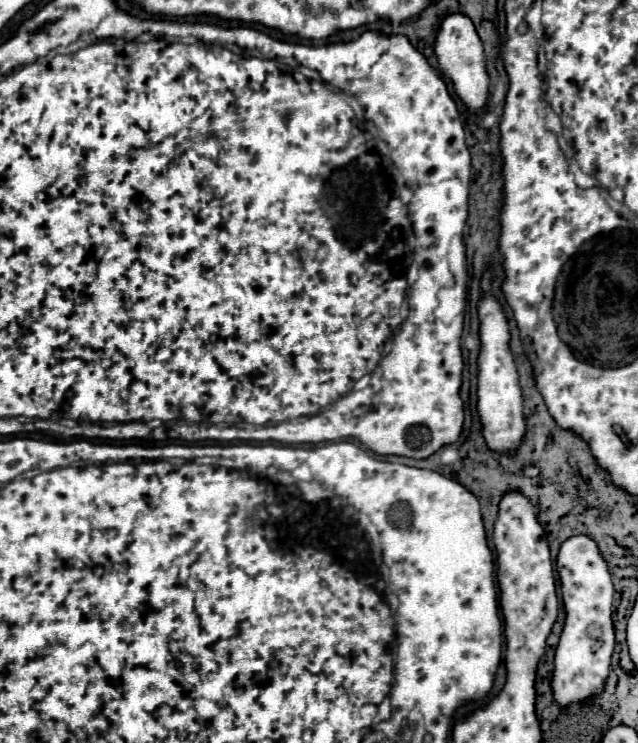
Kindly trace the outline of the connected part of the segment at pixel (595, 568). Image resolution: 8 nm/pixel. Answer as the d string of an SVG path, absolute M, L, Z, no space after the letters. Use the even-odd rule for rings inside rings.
M586 534L572 536L560 546L556 570L560 576L566 610L562 642L584 642L584 646L558 646L554 654L554 674L550 680L552 698L554 704L564 708L590 696L598 696L604 690L610 674L610 656L614 644L612 578L598 544Z

